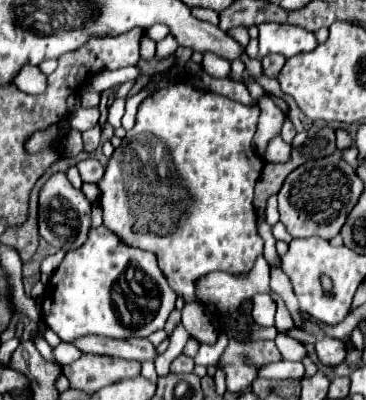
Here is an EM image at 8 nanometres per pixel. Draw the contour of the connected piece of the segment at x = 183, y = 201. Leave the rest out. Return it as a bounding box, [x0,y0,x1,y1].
[99,82,265,302]

